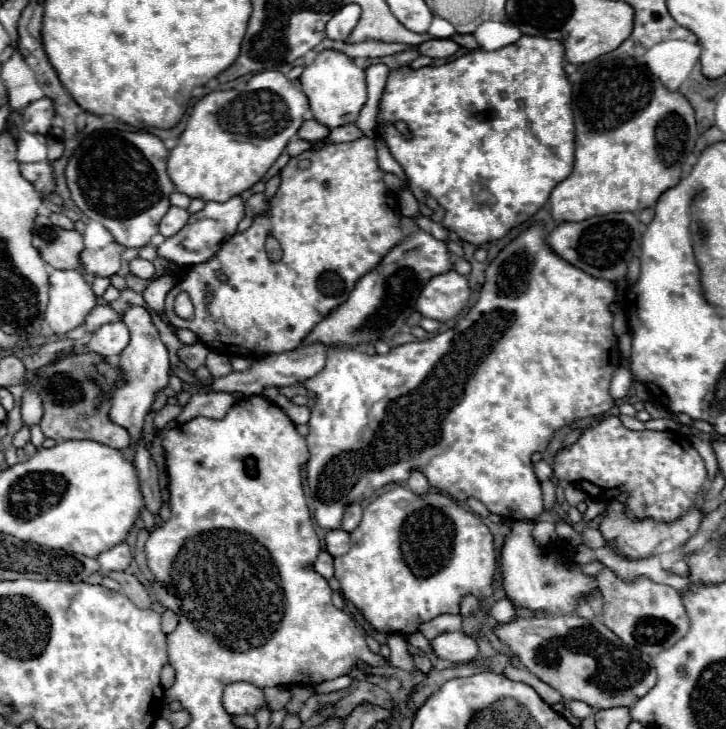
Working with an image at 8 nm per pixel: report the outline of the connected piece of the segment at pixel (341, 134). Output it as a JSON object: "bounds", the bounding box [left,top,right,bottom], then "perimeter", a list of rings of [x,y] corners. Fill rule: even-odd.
{"bounds":[327,122,363,142],"perimeter":[[[351,122],[351,124],[343,124],[339,128],[333,128],[327,140],[331,140],[331,142],[351,142],[351,140],[357,140],[361,136],[363,136],[363,132],[357,128],[357,124]]]}

